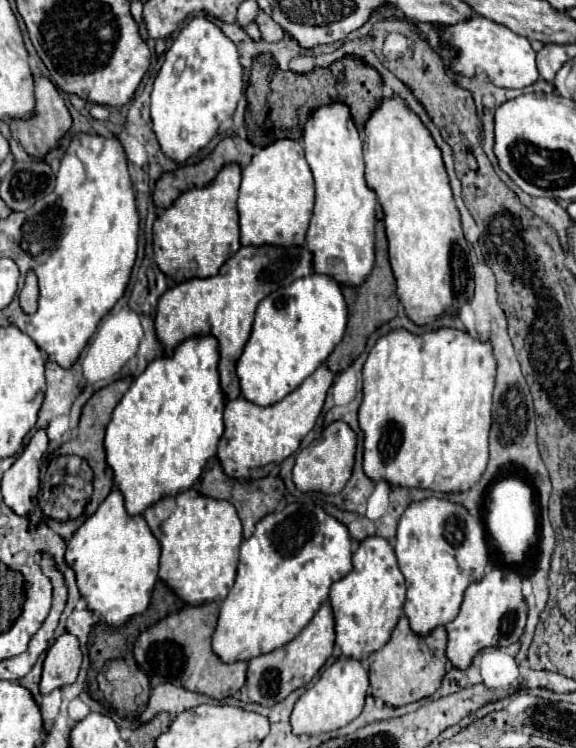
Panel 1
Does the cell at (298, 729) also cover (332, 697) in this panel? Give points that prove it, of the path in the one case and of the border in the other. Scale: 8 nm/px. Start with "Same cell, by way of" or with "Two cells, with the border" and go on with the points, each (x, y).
Same cell, by way of (319, 714)

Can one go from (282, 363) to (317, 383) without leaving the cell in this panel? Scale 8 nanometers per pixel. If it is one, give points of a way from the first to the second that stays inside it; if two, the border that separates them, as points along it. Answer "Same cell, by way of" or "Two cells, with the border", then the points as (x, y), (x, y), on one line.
Two cells, with the border (241, 396), (261, 407), (274, 405), (282, 401), (289, 393), (295, 391), (321, 365), (327, 363)

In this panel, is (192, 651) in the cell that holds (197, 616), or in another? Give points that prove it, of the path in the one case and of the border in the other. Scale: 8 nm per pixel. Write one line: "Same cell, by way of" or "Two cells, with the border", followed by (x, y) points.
Same cell, by way of (197, 634)

